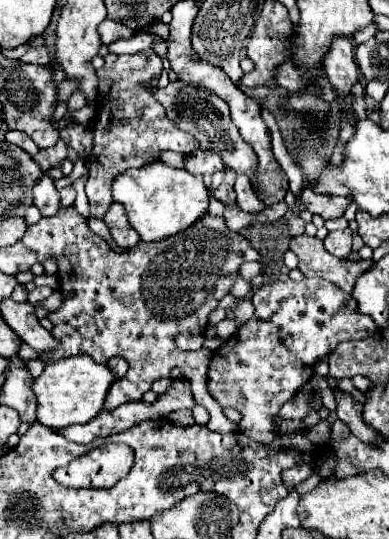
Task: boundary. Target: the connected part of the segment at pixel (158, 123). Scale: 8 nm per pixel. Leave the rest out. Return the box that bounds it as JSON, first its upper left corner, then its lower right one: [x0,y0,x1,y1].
[86,51,200,217]

